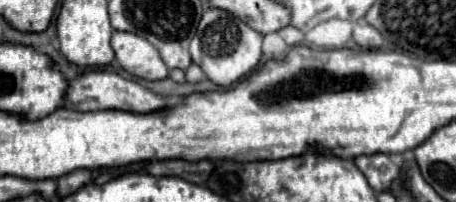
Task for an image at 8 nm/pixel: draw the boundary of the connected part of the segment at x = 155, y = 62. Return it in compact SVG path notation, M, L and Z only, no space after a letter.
M115 31L111 37L111 47L121 67L135 77L147 81L161 81L169 75L169 69L163 63L159 51L147 39L135 33Z

